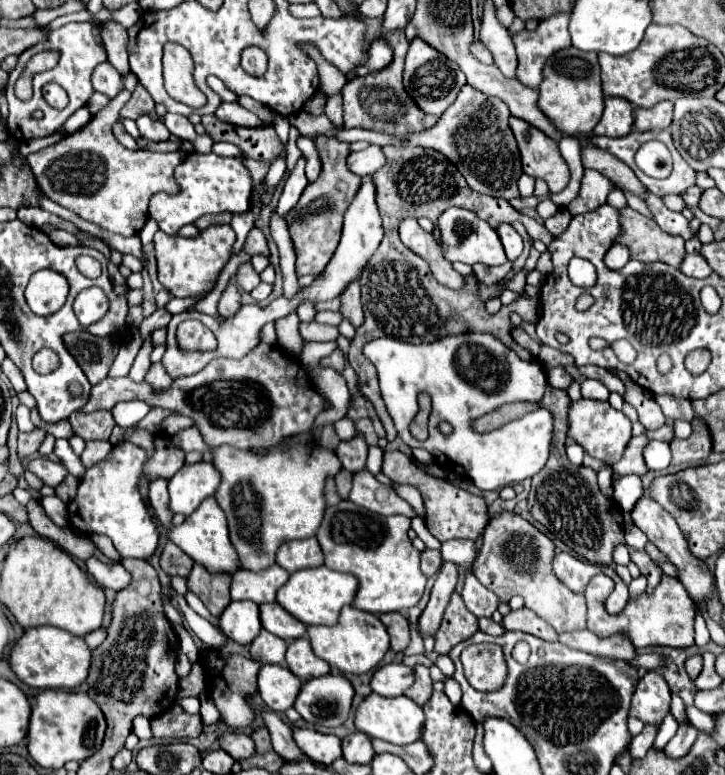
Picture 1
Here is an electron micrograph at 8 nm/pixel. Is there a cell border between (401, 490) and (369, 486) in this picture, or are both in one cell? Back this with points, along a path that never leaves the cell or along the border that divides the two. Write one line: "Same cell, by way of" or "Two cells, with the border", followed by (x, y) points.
Two cells, with the border (392, 487), (401, 499), (404, 499), (413, 507), (418, 516)

